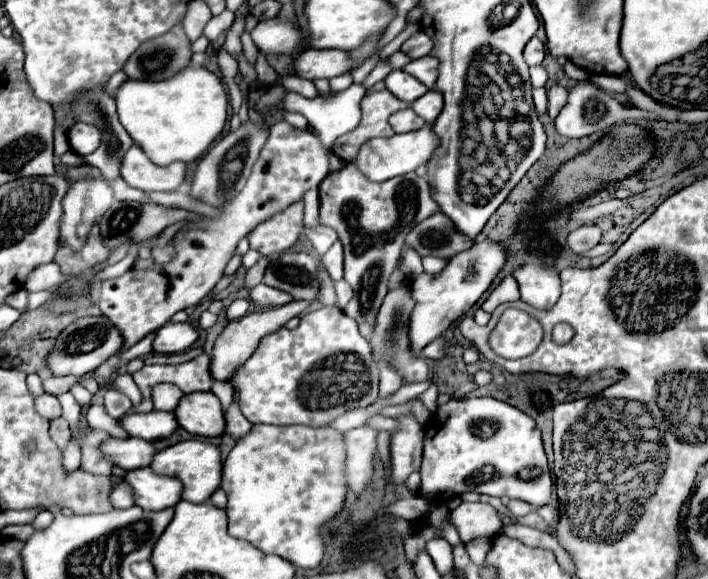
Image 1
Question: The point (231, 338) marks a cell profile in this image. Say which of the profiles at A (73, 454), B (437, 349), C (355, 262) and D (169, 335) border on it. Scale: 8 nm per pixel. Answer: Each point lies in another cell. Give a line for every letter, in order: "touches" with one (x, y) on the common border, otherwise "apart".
A: apart
B: apart
C: apart
D: apart

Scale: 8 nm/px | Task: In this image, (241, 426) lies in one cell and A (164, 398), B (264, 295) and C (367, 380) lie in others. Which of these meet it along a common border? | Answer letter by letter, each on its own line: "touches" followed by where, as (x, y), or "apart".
A: apart
B: apart
C: touches (241, 412)

